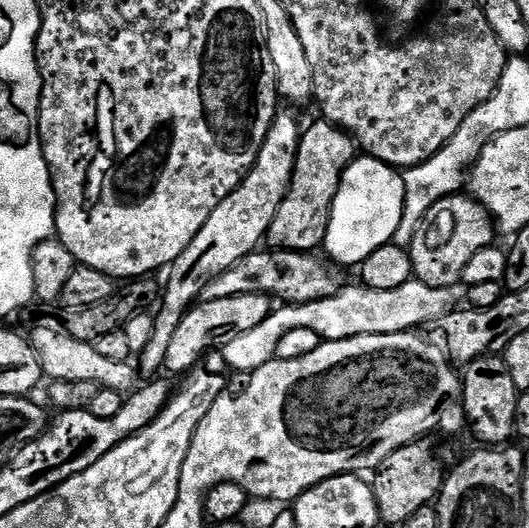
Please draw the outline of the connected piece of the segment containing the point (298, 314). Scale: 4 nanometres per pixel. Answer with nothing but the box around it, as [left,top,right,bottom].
[220,278,456,374]

